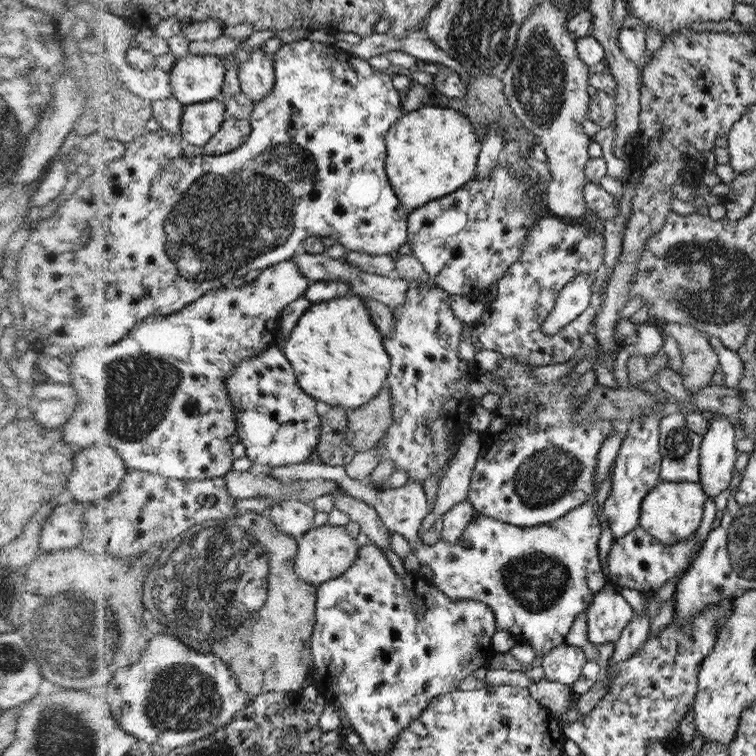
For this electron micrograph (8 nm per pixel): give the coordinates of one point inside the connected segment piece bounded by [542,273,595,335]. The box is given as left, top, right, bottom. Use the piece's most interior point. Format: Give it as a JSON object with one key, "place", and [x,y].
{"place":[573,300]}

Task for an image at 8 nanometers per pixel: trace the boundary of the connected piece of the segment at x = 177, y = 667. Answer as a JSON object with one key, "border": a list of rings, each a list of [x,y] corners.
{"border":[[[170,634],[154,637],[141,661],[121,668],[104,692],[109,696],[115,717],[124,724],[124,730],[168,750],[190,746],[216,734],[252,704],[252,698],[241,686],[237,674],[223,658],[196,652],[194,647]]]}

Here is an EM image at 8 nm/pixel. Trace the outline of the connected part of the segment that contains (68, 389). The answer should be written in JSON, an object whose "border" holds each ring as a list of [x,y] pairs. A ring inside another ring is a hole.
{"border":[[[36,383],[28,406],[32,416],[46,429],[60,429],[74,414],[78,393],[70,384]]]}

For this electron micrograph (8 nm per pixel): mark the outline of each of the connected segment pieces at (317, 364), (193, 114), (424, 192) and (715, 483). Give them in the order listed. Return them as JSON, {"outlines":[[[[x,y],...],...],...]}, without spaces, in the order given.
{"outlines":[[[[353,293],[331,301],[315,303],[300,319],[298,326],[287,340],[285,353],[299,375],[300,386],[318,398],[324,408],[344,407],[354,410],[370,402],[385,386],[386,375],[391,366],[390,357],[384,350],[384,337],[370,318],[362,295]]],[[[224,98],[185,107],[182,135],[186,143],[206,147],[228,120]]],[[[420,108],[404,114],[386,136],[386,173],[408,212],[462,189],[477,173],[480,140],[474,144],[474,124],[450,108]]],[[[715,413],[709,421],[707,433],[703,435],[700,453],[700,485],[709,497],[726,490],[733,478],[736,446],[734,446],[734,422],[732,416]]]]}

